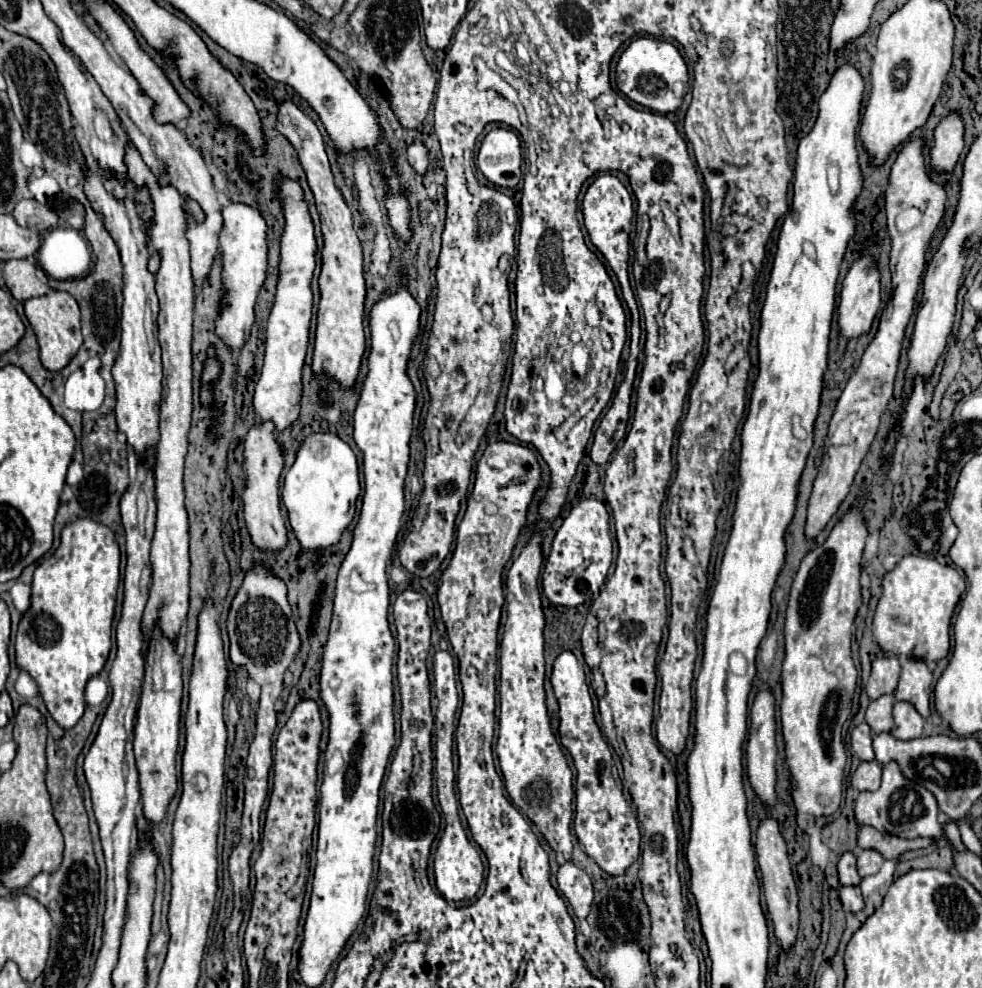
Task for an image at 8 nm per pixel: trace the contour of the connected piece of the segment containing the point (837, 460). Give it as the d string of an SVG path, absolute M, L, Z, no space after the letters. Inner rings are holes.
M915 136L911 138L899 152L895 164L891 166L889 184L885 192L885 210L887 210L887 230L891 236L891 274L893 274L893 296L887 302L879 330L871 344L867 346L855 374L849 378L835 414L829 422L829 436L825 442L825 454L819 466L819 474L813 484L813 492L809 498L807 508L807 524L805 524L805 538L813 540L831 520L831 516L837 512L843 498L849 494L849 488L853 484L855 472L865 458L879 422L881 414L887 408L891 396L893 396L893 382L897 374L897 364L901 356L901 342L905 336L907 322L913 314L915 294L919 288L919 280L925 270L925 248L943 218L945 212L945 200L947 192L941 184L933 182L923 156L925 138Z

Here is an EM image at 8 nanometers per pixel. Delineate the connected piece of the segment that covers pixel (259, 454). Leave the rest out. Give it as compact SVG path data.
M255 424L245 438L245 474L247 474L247 484L243 492L245 524L253 544L261 552L269 554L277 554L287 546L287 528L279 510L281 470L283 470L283 454L277 444L277 436L271 434L271 426L267 426L267 430L259 430L259 424Z

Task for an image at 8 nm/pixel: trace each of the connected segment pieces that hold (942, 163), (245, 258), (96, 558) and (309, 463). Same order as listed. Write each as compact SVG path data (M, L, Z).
M949 114L935 128L935 142L931 148L931 164L935 170L953 170L963 150L963 122L957 114Z
M231 204L223 210L223 228L219 232L219 248L223 254L223 288L227 290L227 306L219 312L217 334L235 350L247 340L255 320L255 298L265 282L267 272L267 224L259 210L247 204Z
M77 518L75 522L65 524L61 532L61 544L51 558L43 560L33 574L31 582L31 606L23 612L17 638L17 666L27 670L39 686L39 694L55 718L55 722L69 730L79 722L85 712L83 690L87 680L93 674L99 674L107 662L109 650L112 649L112 624L115 616L115 596L119 586L119 546L115 534L91 518Z
M321 432L309 434L303 440L301 448L297 450L295 462L285 474L285 482L281 490L281 500L289 512L289 522L299 544L311 550L337 544L343 530L349 526L349 522L355 516L355 502L357 502L359 492L361 492L361 486L359 486L357 458L355 458L355 452L349 448L349 444L345 444L337 434L321 434Z

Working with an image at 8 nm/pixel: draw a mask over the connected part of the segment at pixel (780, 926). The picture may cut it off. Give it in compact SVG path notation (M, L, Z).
M767 816L761 820L757 834L755 834L755 854L757 854L757 864L761 870L761 880L763 880L763 892L765 892L765 902L767 902L767 912L773 920L775 926L775 936L779 944L789 950L797 938L797 928L799 928L799 912L797 912L797 890L795 882L791 876L791 864L787 858L787 848L785 840L779 832L779 824L775 818Z

